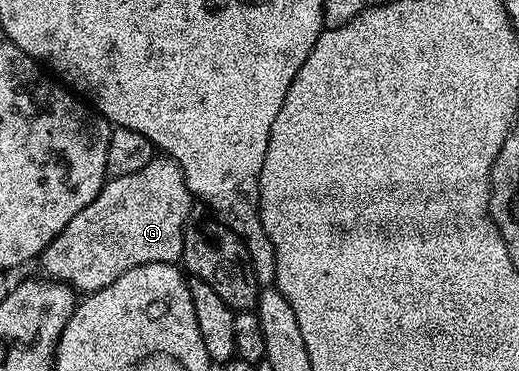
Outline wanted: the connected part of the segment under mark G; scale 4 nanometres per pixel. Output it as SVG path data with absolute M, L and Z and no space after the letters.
M154 157L139 173L127 177L109 179L91 205L87 205L45 246L39 256L39 264L48 278L68 283L77 293L92 293L111 285L127 269L152 263L176 264L183 253L185 225L190 218L189 202L191 196L185 184L185 174L174 159Z

